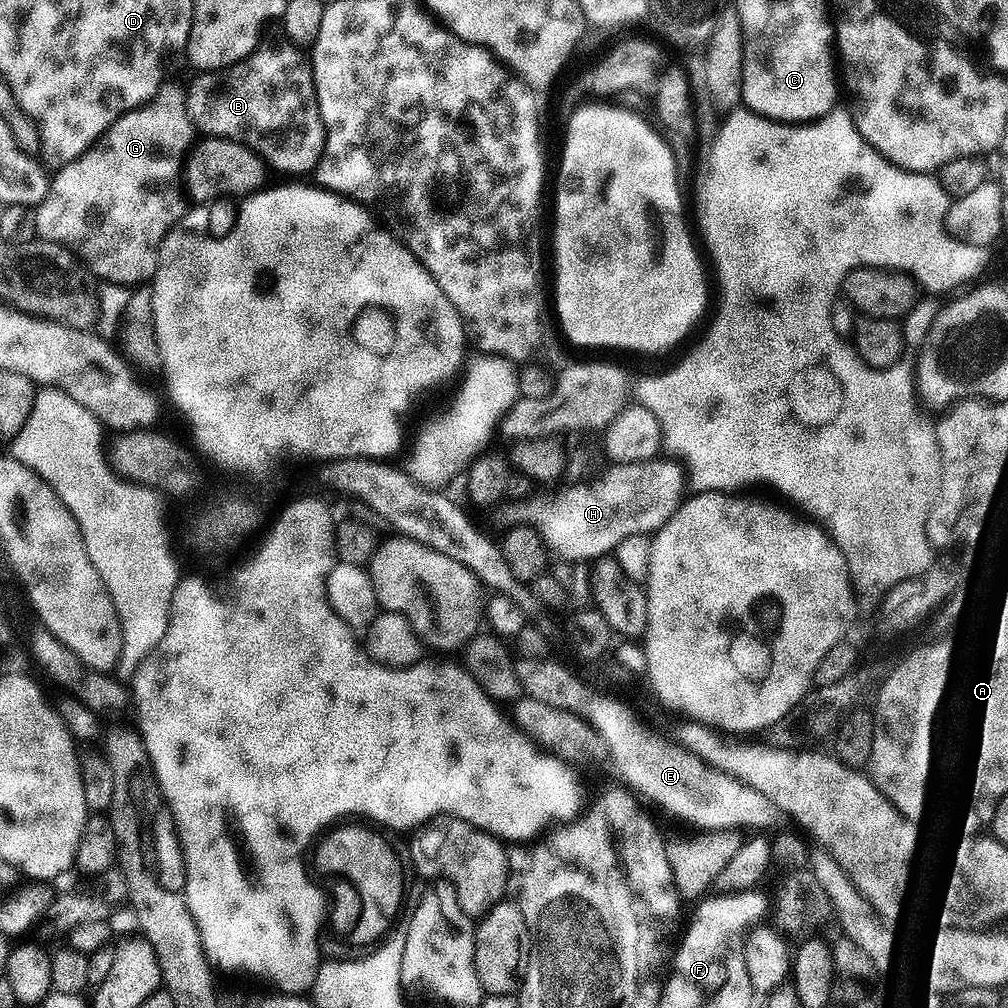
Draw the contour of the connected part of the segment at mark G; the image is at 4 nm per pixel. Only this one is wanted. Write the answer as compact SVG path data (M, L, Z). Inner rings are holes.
M165 82L147 104L122 114L74 162L55 169L48 193L34 208L36 236L64 245L93 277L97 276L97 281L125 286L151 281L160 264L160 244L182 215L179 202L164 193L164 184L175 176L177 179L178 165L193 143L194 129L188 116L185 89Z

